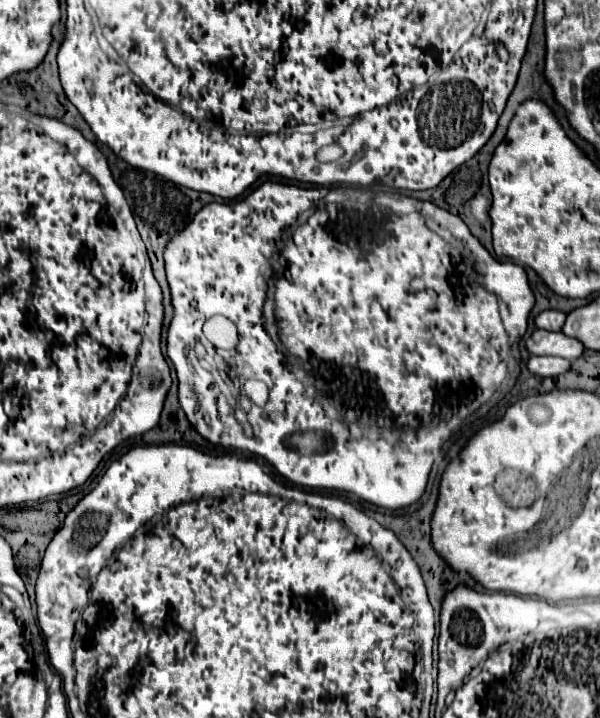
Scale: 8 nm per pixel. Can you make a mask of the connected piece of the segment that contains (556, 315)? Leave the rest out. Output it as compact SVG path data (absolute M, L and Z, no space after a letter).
M542 311L534 319L534 325L538 329L546 329L546 331L560 331L560 327L564 325L564 319L566 319L566 313L562 313L562 311Z

